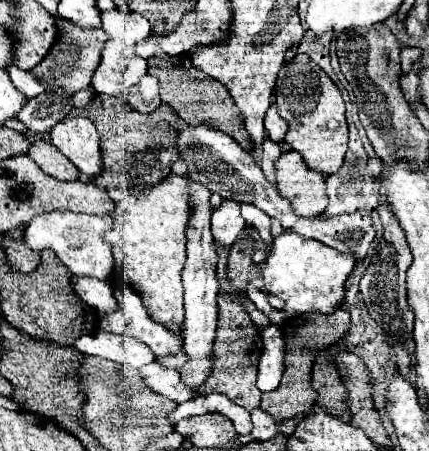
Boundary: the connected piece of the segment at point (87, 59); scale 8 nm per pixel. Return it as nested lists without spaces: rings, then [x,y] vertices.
[[[57,18],[57,24],[59,24],[59,40],[51,48],[47,58],[33,68],[33,72],[41,78],[45,88],[53,88],[53,86],[87,88],[91,84],[93,72],[101,60],[101,50],[103,50],[109,37],[101,28],[83,30],[83,28],[77,28],[73,22],[63,20],[63,18]]]

